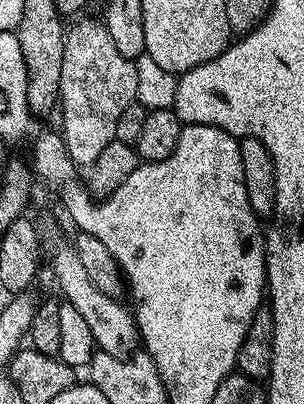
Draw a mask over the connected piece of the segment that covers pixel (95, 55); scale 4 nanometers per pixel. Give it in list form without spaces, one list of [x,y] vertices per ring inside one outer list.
[[[78,18],[74,27],[70,26],[65,33],[65,48],[63,49],[63,75],[61,77],[61,127],[59,134],[65,141],[65,148],[71,161],[79,169],[88,169],[107,149],[109,143],[115,140],[115,124],[123,109],[131,105],[137,97],[137,64],[134,60],[123,57],[119,49],[115,49],[115,41],[111,41],[111,33],[107,33],[104,22],[93,19]]]

